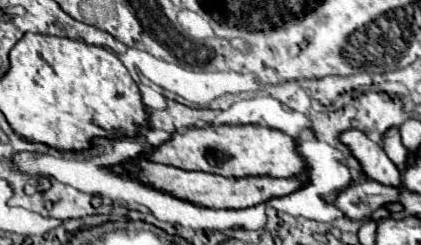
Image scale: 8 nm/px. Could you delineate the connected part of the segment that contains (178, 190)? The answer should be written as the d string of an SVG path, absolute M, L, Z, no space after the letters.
M139 159L137 161L137 173L133 173L141 181L153 185L155 189L167 191L179 199L191 201L195 205L211 207L211 209L247 209L255 207L259 203L265 203L273 197L285 197L291 195L299 189L303 189L309 179L305 175L289 177L289 179L275 179L275 177L223 177L223 175L211 175L211 173L201 173L201 171L183 171L171 165L161 165L155 161Z

